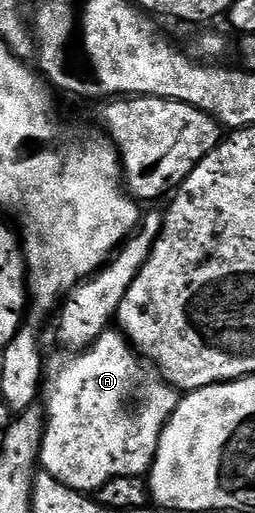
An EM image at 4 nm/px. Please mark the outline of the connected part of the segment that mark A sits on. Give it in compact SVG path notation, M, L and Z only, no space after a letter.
M117 328L106 330L105 333L99 336L99 340L92 342L85 351L74 353L70 358L73 359L70 360L69 366L63 367L53 378L53 395L49 398L49 410L47 409L47 417L45 419L45 434L41 438L41 456L39 459L44 473L51 475L52 478L59 480L63 484L67 484L71 489L82 492L96 492L101 489L103 484L107 484L119 476L136 478L148 475L149 468L157 455L163 428L168 424L169 417L171 417L177 407L179 391L165 381L152 365L146 363L145 359L129 345L129 339Z

